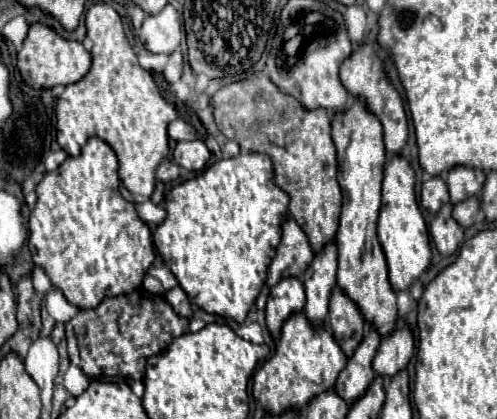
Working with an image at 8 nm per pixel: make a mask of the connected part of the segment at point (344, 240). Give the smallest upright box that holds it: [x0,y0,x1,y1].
[332,103,398,337]

